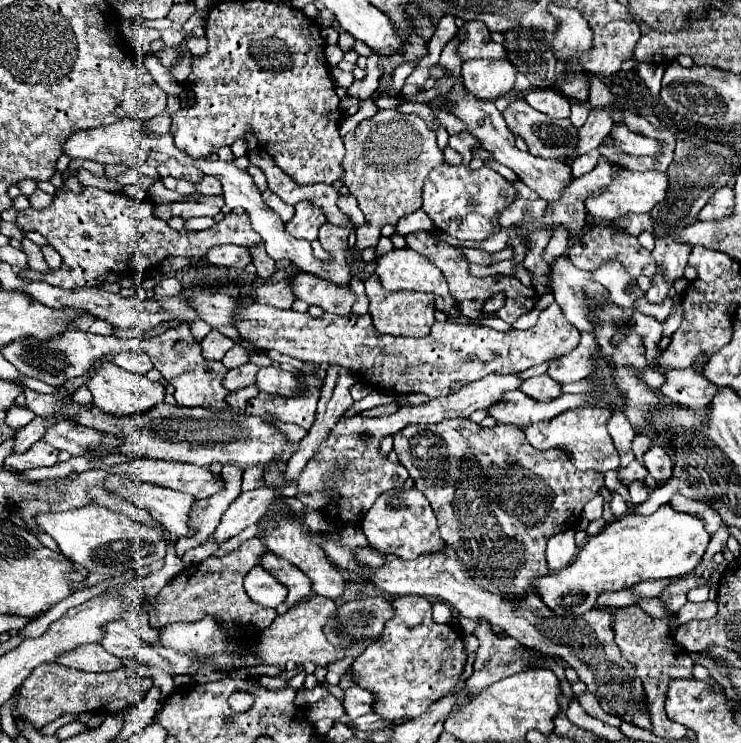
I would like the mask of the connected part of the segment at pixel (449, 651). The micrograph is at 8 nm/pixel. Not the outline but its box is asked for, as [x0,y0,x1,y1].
[352,596,466,720]

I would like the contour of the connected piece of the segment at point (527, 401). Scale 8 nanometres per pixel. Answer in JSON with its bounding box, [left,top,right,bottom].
[488,390,600,428]

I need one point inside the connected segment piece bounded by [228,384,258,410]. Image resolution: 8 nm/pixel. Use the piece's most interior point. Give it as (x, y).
(239, 399)

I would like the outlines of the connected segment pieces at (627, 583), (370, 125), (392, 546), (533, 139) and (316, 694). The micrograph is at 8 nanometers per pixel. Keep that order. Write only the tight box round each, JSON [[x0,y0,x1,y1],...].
[[534,504,710,614],[342,110,446,256],[362,488,444,560],[502,100,578,158],[294,686,330,708]]

